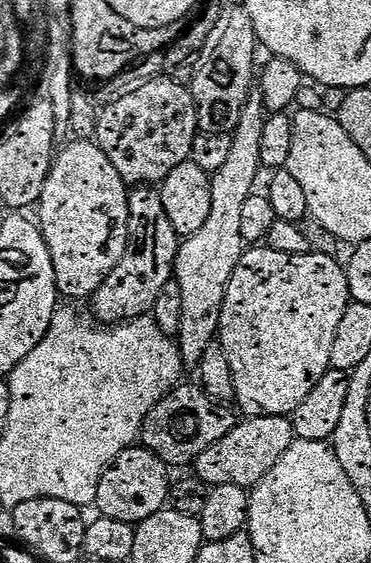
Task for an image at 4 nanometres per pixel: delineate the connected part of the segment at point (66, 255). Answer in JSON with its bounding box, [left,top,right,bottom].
[35,138,130,302]

